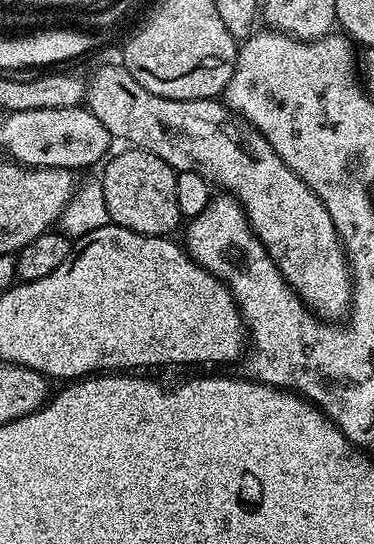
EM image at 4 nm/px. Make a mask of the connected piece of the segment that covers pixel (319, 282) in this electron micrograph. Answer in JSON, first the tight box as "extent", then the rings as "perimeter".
{"extent":[84,65,353,323],"perimeter":[[[124,65],[117,66],[101,66],[93,75],[88,75],[87,85],[85,88],[84,105],[95,116],[95,120],[99,120],[99,124],[103,124],[103,128],[107,128],[110,139],[129,138],[128,145],[130,147],[146,150],[155,156],[159,156],[159,160],[163,160],[167,165],[173,167],[174,170],[186,170],[187,172],[199,172],[199,176],[203,176],[218,191],[224,192],[236,198],[241,209],[245,211],[249,226],[253,230],[253,236],[258,238],[263,244],[263,248],[271,256],[271,260],[277,265],[277,271],[285,278],[285,282],[290,288],[297,293],[302,304],[308,310],[312,310],[318,318],[331,323],[344,319],[351,309],[351,299],[353,297],[353,283],[351,281],[351,271],[348,261],[345,257],[345,248],[341,244],[341,238],[337,234],[335,224],[331,220],[331,216],[327,212],[327,208],[315,196],[315,192],[311,192],[311,188],[303,180],[299,180],[299,176],[295,176],[295,172],[289,170],[287,164],[283,164],[283,160],[275,152],[275,148],[271,148],[271,144],[267,144],[267,140],[257,131],[245,118],[239,117],[234,110],[229,109],[224,101],[204,98],[203,100],[171,100],[163,96],[155,96],[155,92],[147,92],[147,88],[143,88],[143,84],[139,84],[139,80],[135,80],[135,76],[131,76],[131,72],[126,70]]]}

